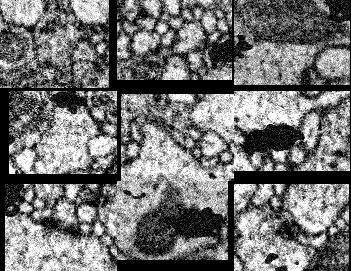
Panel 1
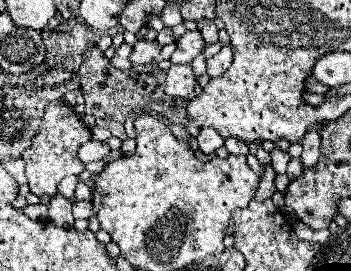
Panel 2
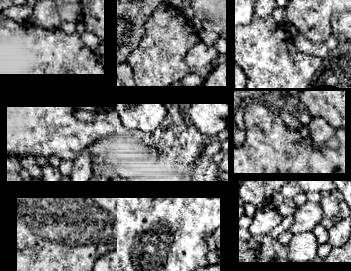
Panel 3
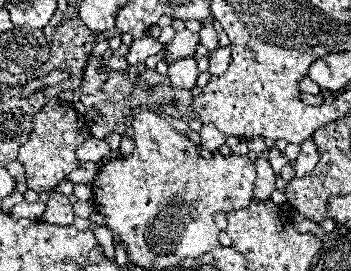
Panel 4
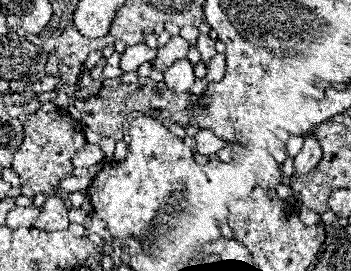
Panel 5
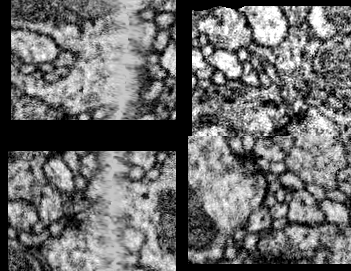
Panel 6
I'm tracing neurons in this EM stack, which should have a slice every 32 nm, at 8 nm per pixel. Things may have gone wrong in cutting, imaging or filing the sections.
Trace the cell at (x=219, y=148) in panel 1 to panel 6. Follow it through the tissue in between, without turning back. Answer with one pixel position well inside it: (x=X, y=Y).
(x=144, y=156)

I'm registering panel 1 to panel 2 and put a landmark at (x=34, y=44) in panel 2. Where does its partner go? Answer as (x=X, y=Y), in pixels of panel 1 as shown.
(x=25, y=41)

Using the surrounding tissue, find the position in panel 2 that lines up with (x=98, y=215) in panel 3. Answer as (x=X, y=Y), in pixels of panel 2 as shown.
(x=316, y=18)

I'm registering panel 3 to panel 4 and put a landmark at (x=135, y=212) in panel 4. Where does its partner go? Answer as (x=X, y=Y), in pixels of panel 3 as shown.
(x=121, y=229)

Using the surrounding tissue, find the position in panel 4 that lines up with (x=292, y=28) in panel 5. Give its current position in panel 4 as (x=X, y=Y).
(x=296, y=21)

